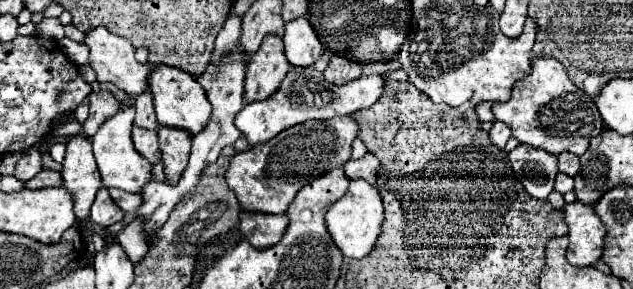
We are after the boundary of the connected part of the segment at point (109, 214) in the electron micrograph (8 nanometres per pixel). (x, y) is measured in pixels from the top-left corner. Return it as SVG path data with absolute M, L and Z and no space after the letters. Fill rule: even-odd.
M101 188L97 192L97 198L91 208L91 220L95 224L99 224L101 228L107 228L107 226L119 222L121 218L123 218L123 210L119 210L119 206L115 206L115 202L111 202L107 190Z

